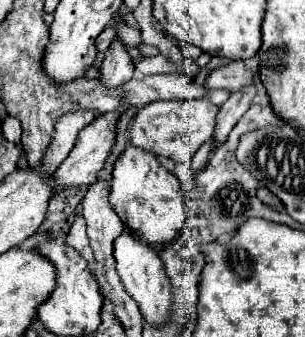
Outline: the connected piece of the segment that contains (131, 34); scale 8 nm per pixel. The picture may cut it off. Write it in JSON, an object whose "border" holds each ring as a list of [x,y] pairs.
{"border":[[[119,22],[119,24],[115,24],[115,30],[117,30],[117,34],[121,36],[121,40],[123,40],[127,46],[139,48],[139,44],[141,44],[141,34],[139,34],[135,28],[123,26],[123,24]]]}

